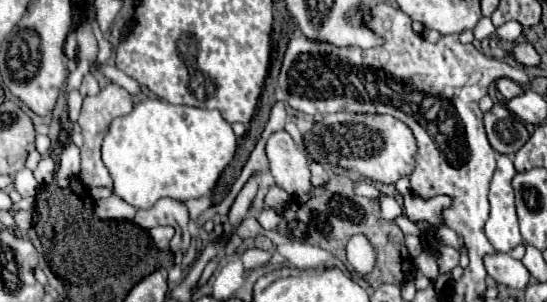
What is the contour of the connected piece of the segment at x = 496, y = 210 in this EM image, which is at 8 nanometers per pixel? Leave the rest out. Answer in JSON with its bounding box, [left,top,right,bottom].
[485,154,521,252]

